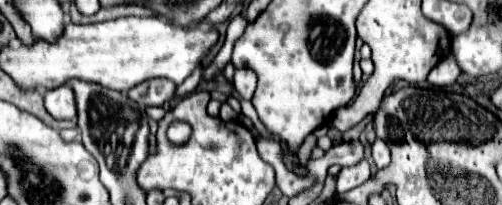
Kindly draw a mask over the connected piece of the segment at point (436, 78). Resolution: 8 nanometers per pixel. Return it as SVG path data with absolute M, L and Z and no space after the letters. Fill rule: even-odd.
M443 59L439 65L435 65L431 69L431 73L427 75L427 81L429 81L432 87L448 87L457 81L459 73L461 71L459 71L455 59Z

